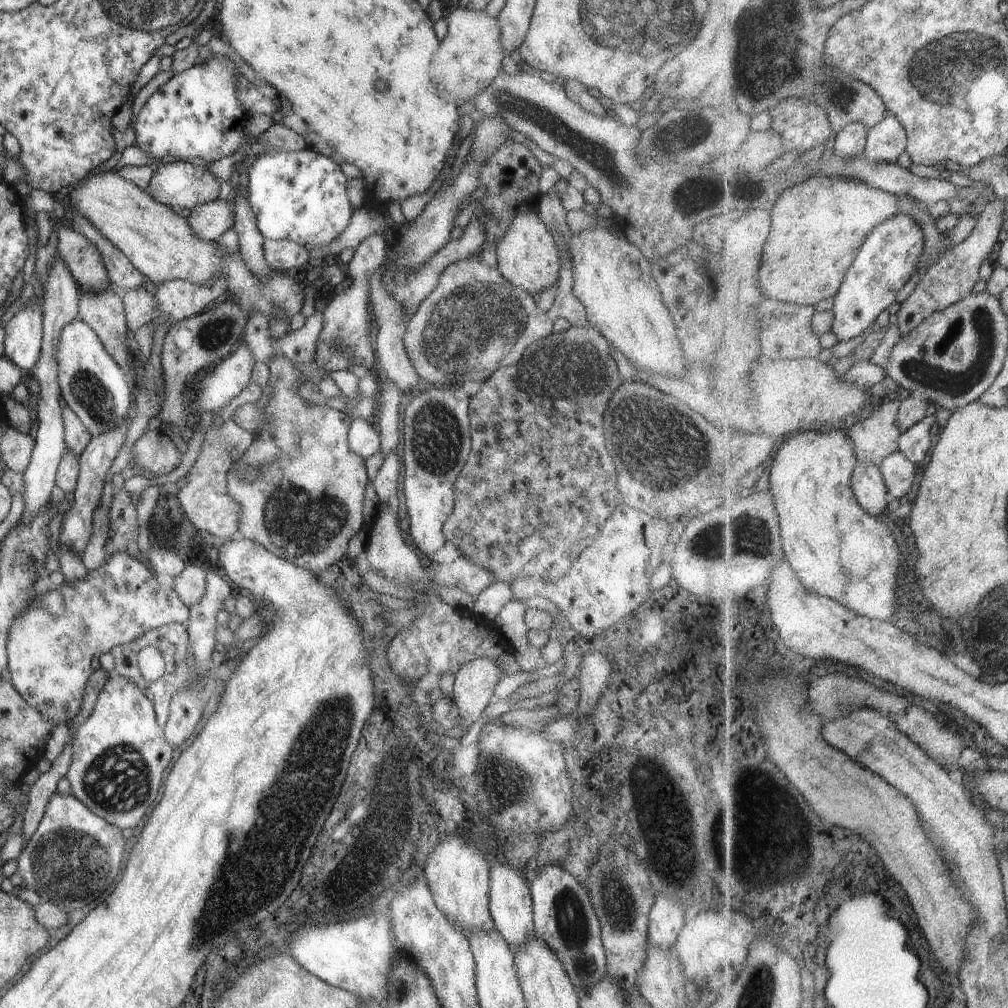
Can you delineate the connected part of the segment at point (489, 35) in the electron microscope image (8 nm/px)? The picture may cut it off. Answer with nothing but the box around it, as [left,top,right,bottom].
[429,6,505,104]

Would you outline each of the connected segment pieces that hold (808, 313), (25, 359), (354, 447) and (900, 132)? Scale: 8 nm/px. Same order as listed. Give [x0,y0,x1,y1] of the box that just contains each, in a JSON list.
[[760,298,821,360],[2,294,42,372],[346,419,380,459],[864,114,908,163]]

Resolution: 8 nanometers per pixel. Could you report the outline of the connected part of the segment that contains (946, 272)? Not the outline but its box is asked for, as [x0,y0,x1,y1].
[895,199,1007,337]

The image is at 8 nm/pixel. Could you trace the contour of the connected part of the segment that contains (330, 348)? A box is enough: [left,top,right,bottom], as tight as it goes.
[314,232,385,373]

